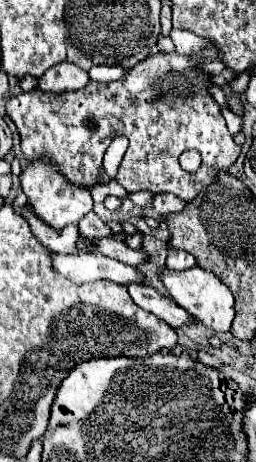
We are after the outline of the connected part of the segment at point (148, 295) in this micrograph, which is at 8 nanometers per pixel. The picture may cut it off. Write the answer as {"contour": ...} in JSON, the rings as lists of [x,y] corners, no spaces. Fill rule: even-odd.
{"contour":[[[130,284],[128,286],[128,292],[130,292],[130,296],[136,300],[136,304],[140,308],[144,308],[146,312],[156,314],[158,318],[162,318],[174,330],[178,330],[182,326],[190,326],[190,324],[196,322],[194,316],[188,314],[184,308],[180,308],[172,298],[160,294],[158,290],[154,290],[150,286]]]}

